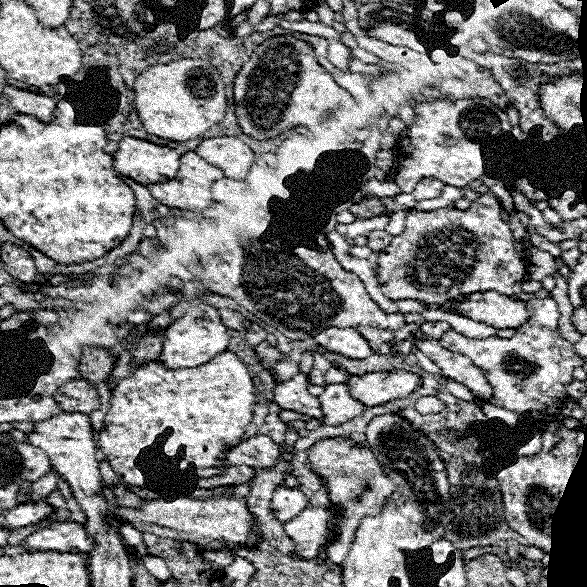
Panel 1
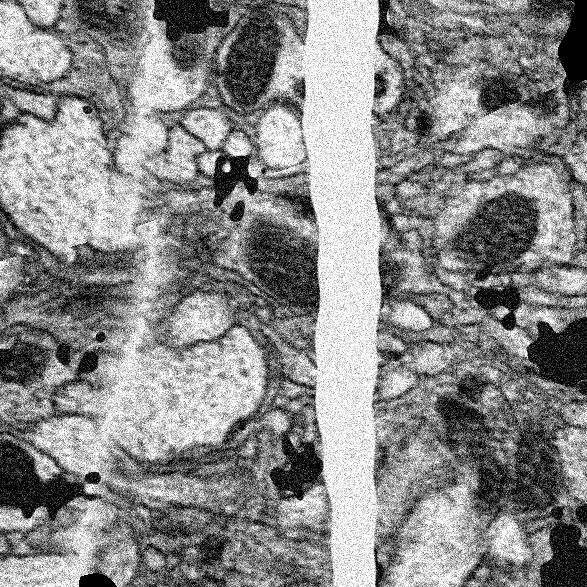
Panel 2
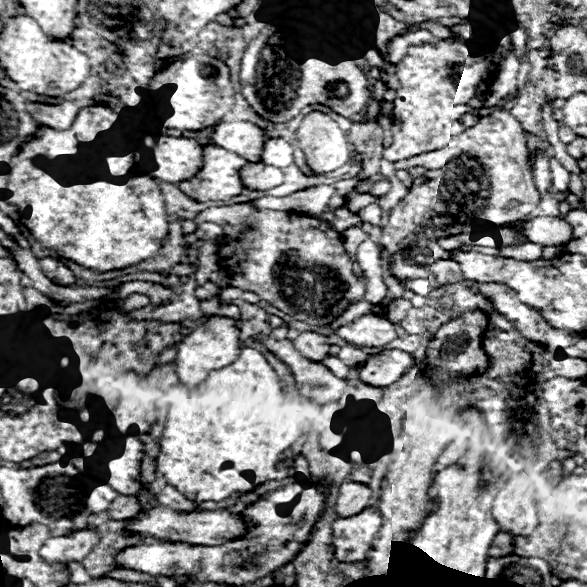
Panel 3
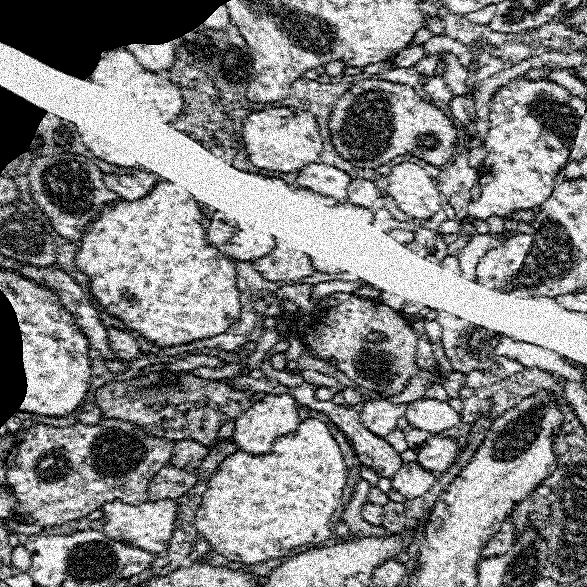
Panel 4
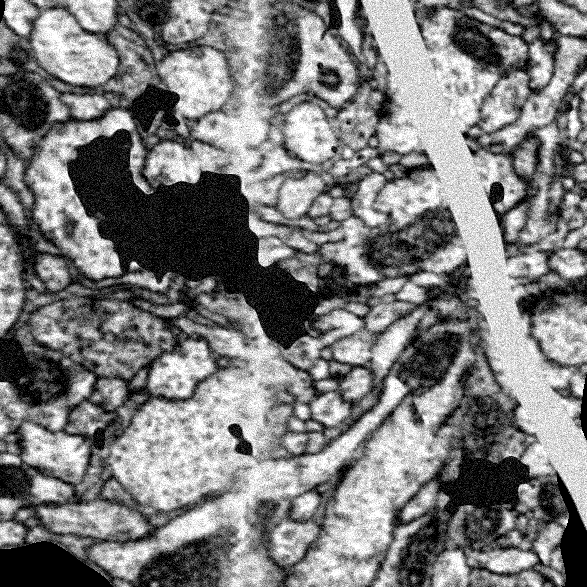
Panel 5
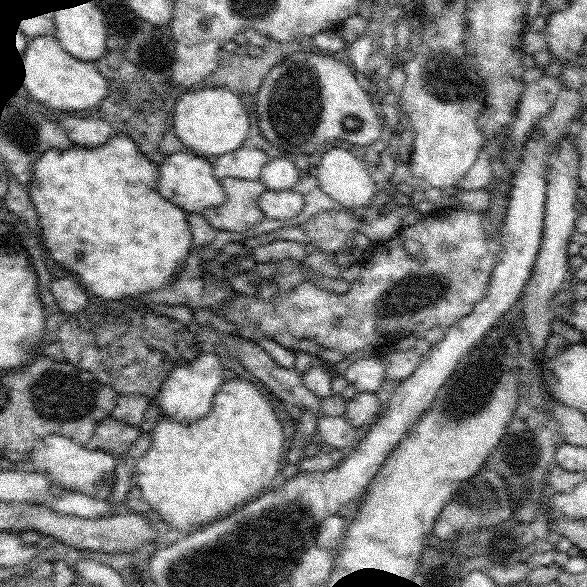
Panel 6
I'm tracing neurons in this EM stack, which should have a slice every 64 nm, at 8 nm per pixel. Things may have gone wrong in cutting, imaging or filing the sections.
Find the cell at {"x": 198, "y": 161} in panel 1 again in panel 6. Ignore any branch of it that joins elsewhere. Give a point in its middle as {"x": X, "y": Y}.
{"x": 240, "y": 214}

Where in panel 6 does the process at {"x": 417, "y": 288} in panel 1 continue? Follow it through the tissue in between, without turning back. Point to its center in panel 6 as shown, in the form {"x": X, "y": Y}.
{"x": 394, "y": 296}

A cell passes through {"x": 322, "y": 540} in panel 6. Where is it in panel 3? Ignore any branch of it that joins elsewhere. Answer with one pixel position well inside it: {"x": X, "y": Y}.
{"x": 353, "y": 499}

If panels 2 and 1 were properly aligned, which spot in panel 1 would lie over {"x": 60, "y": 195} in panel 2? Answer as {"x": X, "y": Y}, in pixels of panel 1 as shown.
{"x": 52, "y": 198}

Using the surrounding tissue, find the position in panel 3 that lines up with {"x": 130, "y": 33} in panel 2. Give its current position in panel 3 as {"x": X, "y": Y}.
{"x": 147, "y": 31}

